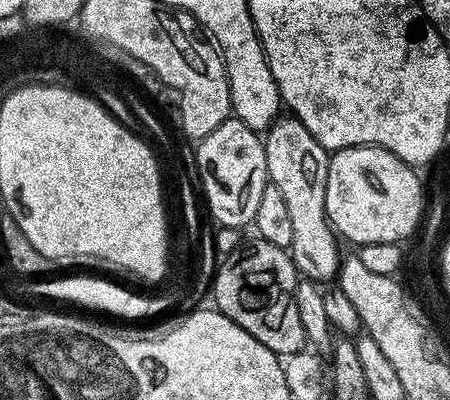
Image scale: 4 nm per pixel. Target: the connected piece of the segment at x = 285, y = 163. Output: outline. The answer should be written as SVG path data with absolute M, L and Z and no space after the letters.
M293 115L275 118L274 123L265 130L263 146L270 184L275 185L285 198L293 226L293 243L289 252L295 268L302 276L304 273L315 281L321 281L320 283L330 282L338 274L341 252L339 253L337 234L327 220L325 207L328 150L323 149L321 143L317 143L317 139L309 135L305 123L301 123Z

